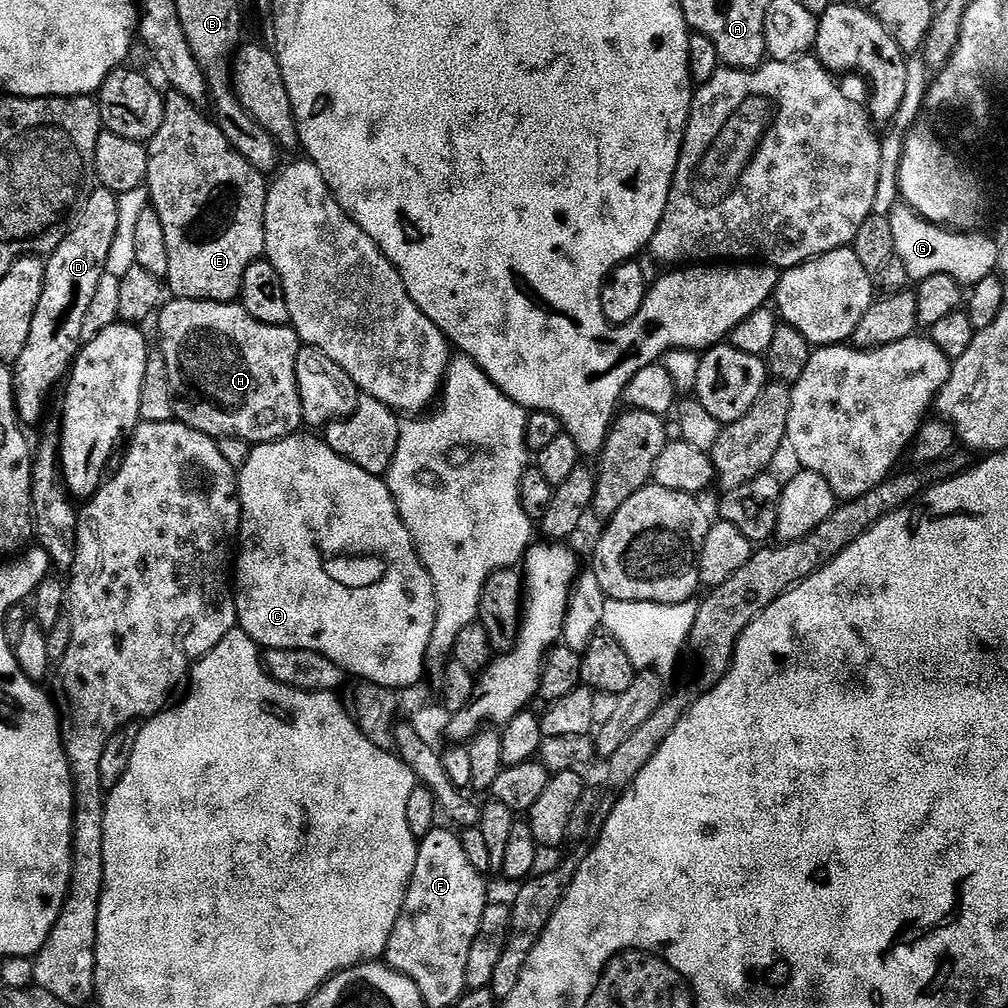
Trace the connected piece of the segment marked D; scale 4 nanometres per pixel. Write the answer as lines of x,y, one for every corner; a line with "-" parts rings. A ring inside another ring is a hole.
103,186
96,189
88,196
88,201
79,209
80,217
76,225
64,236
60,245
51,249
52,257
47,257
44,266
44,285
42,298
38,298
38,310
34,310
34,322
30,322
30,338
26,338
26,346
22,354
14,361
14,383
16,386
16,406
25,425
36,424
44,412
44,403
52,386
69,373
70,367
76,359
76,353
82,347
80,335
84,332
84,319
96,300
96,291
100,283
106,280
105,268
110,255
110,246
114,243
114,236
118,231
120,206
122,200
115,192

